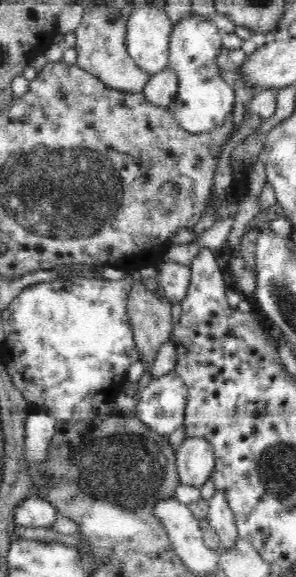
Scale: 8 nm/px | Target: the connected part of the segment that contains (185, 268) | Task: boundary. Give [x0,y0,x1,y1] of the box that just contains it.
[159,260,191,304]

